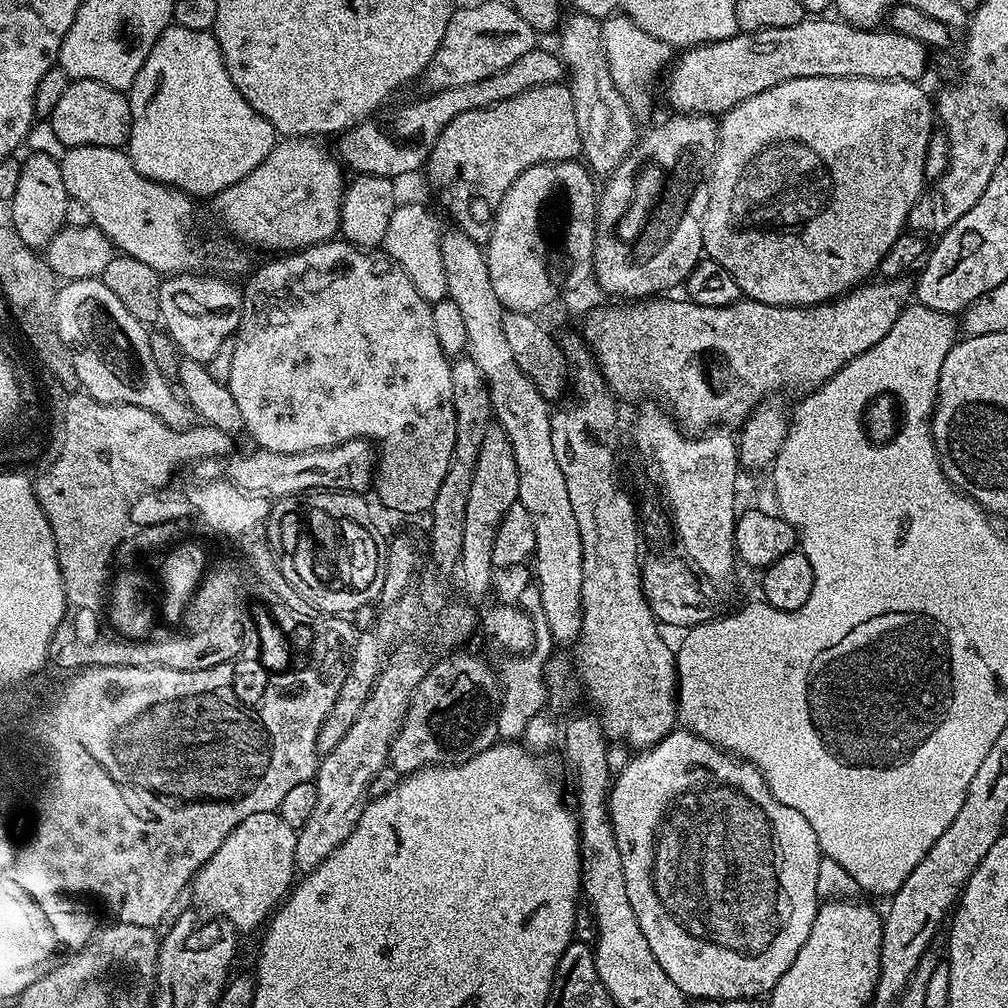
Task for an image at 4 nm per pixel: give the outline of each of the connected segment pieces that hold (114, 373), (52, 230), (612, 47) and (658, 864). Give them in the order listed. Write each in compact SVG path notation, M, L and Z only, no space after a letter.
M103 279L70 280L61 283L57 287L56 298L55 315L58 317L59 337L73 359L74 370L78 372L83 391L103 404L142 406L177 430L193 427L192 408L174 387L173 381L164 376L162 370L158 370L158 362L154 362L154 354L150 354L149 329L142 322L138 322L138 318L134 318L134 314L130 314L130 310L126 310L122 302L118 302L112 291L106 290Z
M34 152L22 160L22 174L18 177L18 190L10 202L12 219L10 225L18 232L26 246L35 250L47 249L49 242L65 227L66 206L69 194L66 182L62 182L62 170L57 157Z
M609 16L601 23L605 56L614 86L623 94L626 102L636 114L641 114L652 104L652 79L663 73L674 59L672 45L646 34L629 16Z
M673 730L666 734L666 738L637 751L633 756L636 757L621 772L615 773L608 793L608 815L612 818L614 838L622 854L626 895L630 897L630 906L634 906L634 918L638 918L638 926L642 926L642 934L646 934L646 942L650 942L650 950L654 950L654 958L658 958L658 966L666 970L670 982L674 982L674 986L682 989L689 998L723 1002L748 997L760 998L771 993L778 978L786 974L790 962L798 958L798 950L802 950L802 942L810 938L810 926L814 926L818 907L818 862L822 853L810 822L806 822L806 818L802 818L798 810L774 798L770 786L764 780L763 772L749 760L741 760L687 730Z

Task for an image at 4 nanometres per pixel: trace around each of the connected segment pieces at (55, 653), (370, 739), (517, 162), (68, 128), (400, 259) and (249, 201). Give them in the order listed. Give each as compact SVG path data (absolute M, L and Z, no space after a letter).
M62 623L55 631L48 647L49 663L52 666L68 668L67 670L76 670L81 667L100 667L102 665L120 665L162 666L163 668L188 672L188 666L194 666L192 656L200 658L200 638L177 642L172 642L169 638L162 638L162 640L149 639L148 641L125 638L116 640L108 640L100 634L90 636L90 638L80 638L71 623Z
M412 642L405 644L387 659L354 726L350 726L342 742L338 742L338 746L319 761L314 777L318 802L314 802L310 818L306 818L306 826L296 833L294 858L301 873L315 870L334 849L346 842L346 838L350 838L362 801L369 795L372 780L388 764L388 751L402 726L410 698L418 682L426 678L430 667L428 652L423 647Z
M567 83L547 84L526 90L514 98L506 98L489 108L458 114L436 139L436 145L426 161L428 184L440 204L452 215L457 229L465 232L476 244L487 245L492 233L496 211L510 190L510 182L535 164L553 164L555 160L574 160L581 155L574 103Z
M73 80L66 94L62 94L58 106L54 106L50 122L54 126L54 134L58 134L65 149L78 146L123 149L132 129L132 111L128 105L128 96L121 89L93 80Z
M420 204L397 205L391 215L389 229L381 247L396 264L402 266L407 276L414 282L418 294L428 303L436 303L448 295L446 272L442 261L442 228L439 228L435 216Z
M310 136L277 139L270 154L246 178L215 196L216 212L237 241L256 248L299 250L323 244L339 233L346 172L339 159L320 144Z

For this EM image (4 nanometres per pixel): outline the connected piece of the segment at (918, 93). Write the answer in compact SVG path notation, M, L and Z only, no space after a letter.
M794 78L762 94L746 98L729 112L723 113L718 124L716 158L712 162L708 205L702 220L702 238L707 259L718 262L734 274L741 293L747 299L763 304L777 304L783 308L798 308L823 304L837 299L865 283L871 272L879 269L882 258L905 231L904 223L924 188L924 163L928 160L928 143L934 128L934 100L920 89L914 80L871 80L870 78Z

